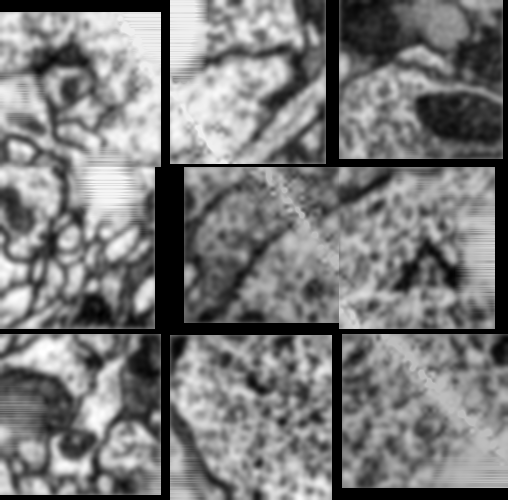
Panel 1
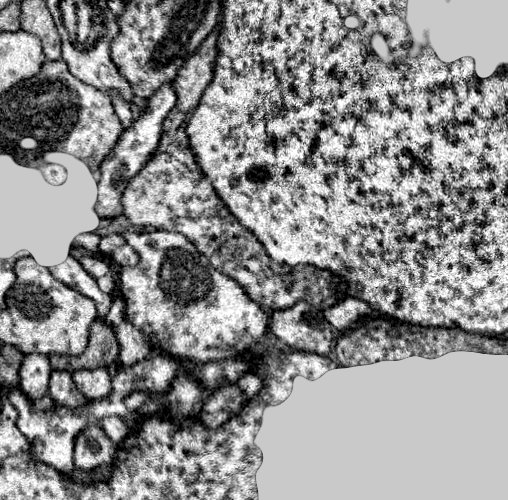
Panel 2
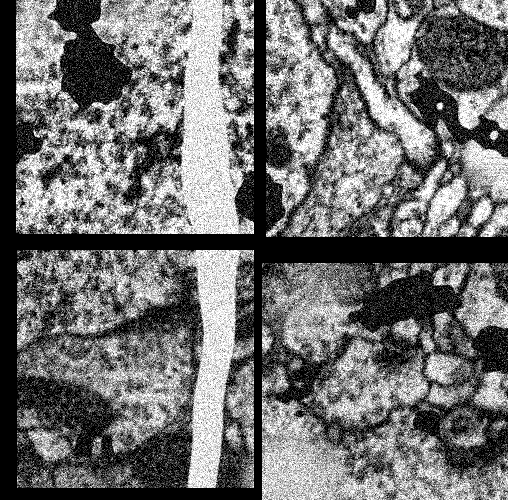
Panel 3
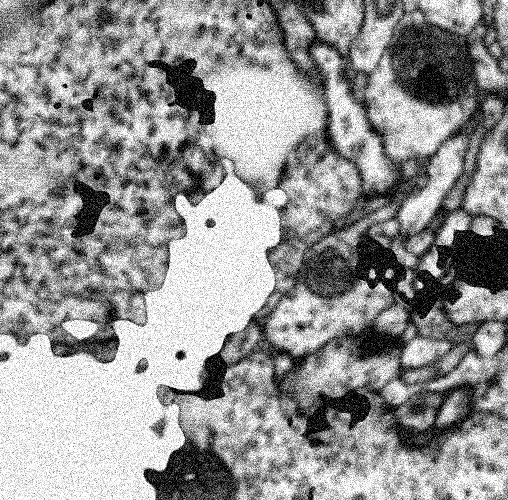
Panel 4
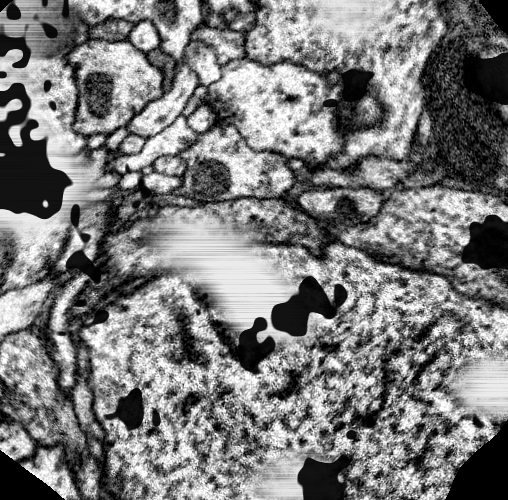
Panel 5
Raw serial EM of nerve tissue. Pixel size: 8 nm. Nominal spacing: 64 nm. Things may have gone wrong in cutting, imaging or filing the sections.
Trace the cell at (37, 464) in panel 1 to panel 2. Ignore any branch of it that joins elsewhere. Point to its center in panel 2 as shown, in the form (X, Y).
(36, 17)

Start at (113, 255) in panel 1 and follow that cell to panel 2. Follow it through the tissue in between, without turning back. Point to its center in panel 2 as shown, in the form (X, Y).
(111, 242)

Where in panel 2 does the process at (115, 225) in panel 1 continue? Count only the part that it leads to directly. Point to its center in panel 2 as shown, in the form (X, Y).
(125, 256)

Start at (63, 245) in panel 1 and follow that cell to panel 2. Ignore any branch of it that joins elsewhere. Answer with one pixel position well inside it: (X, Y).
(94, 266)

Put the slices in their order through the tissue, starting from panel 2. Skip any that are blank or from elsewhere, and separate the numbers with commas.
2, 4, 3, 5, 1

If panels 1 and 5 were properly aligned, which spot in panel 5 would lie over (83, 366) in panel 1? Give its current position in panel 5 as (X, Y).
(35, 263)

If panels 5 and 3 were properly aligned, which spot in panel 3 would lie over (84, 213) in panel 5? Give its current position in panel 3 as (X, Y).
(434, 141)

